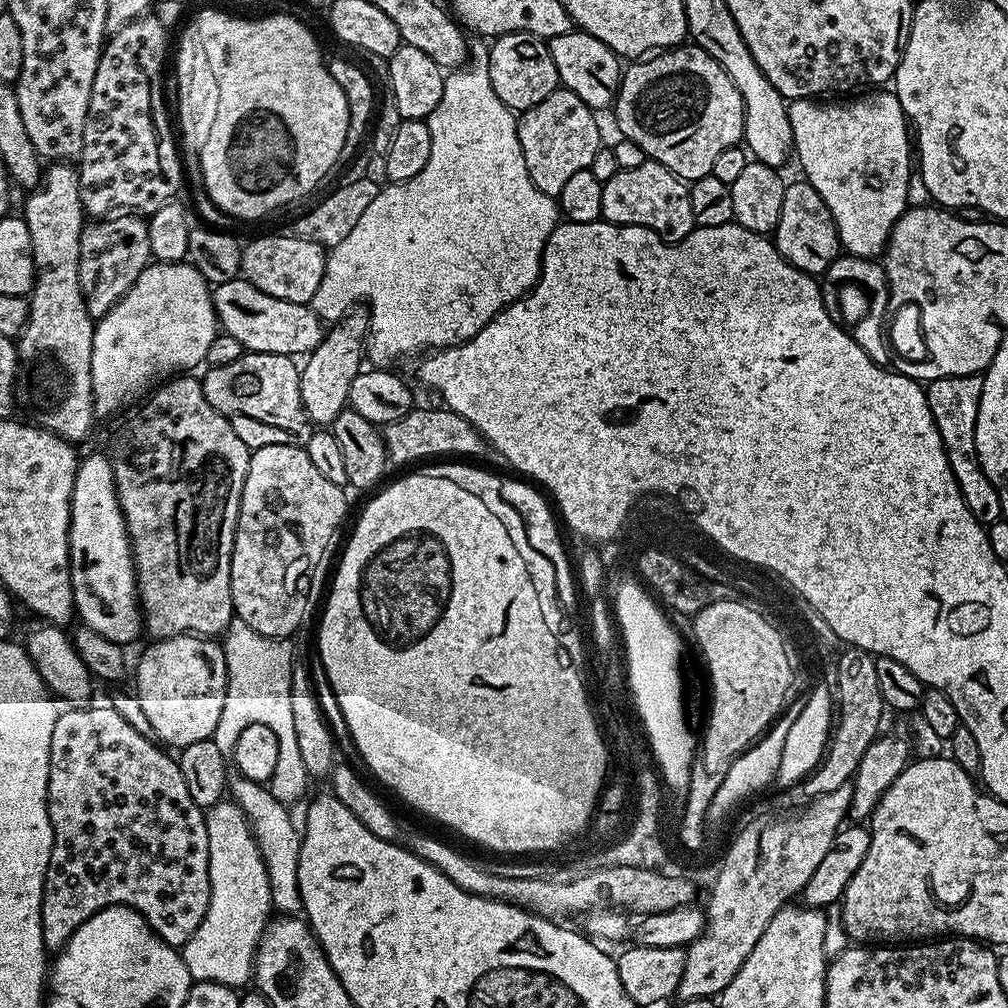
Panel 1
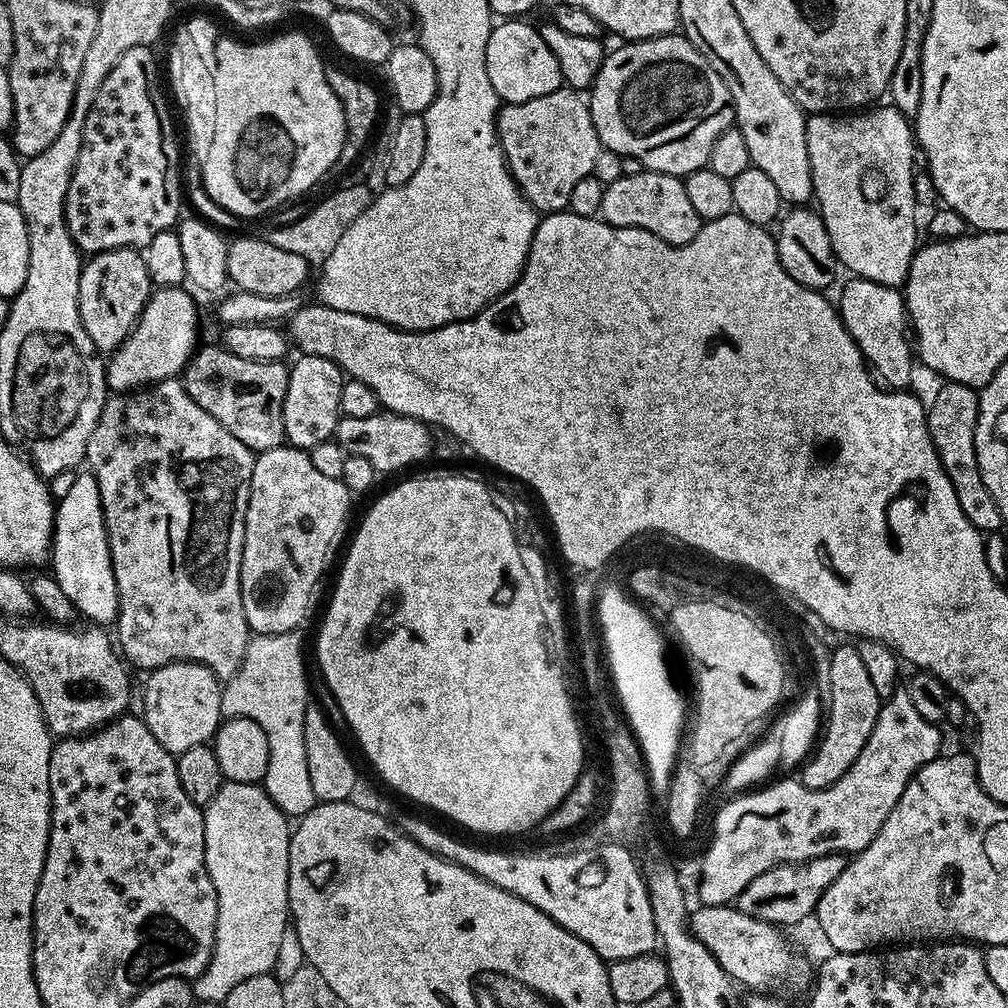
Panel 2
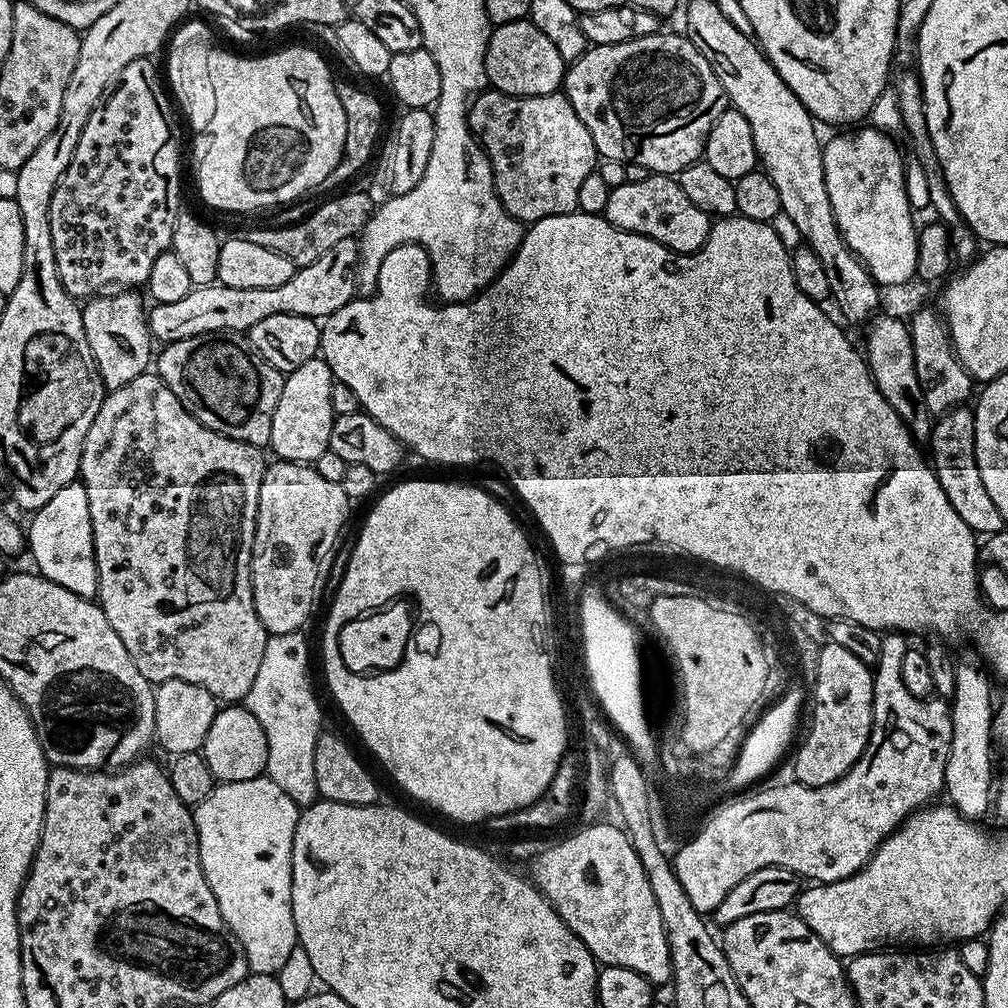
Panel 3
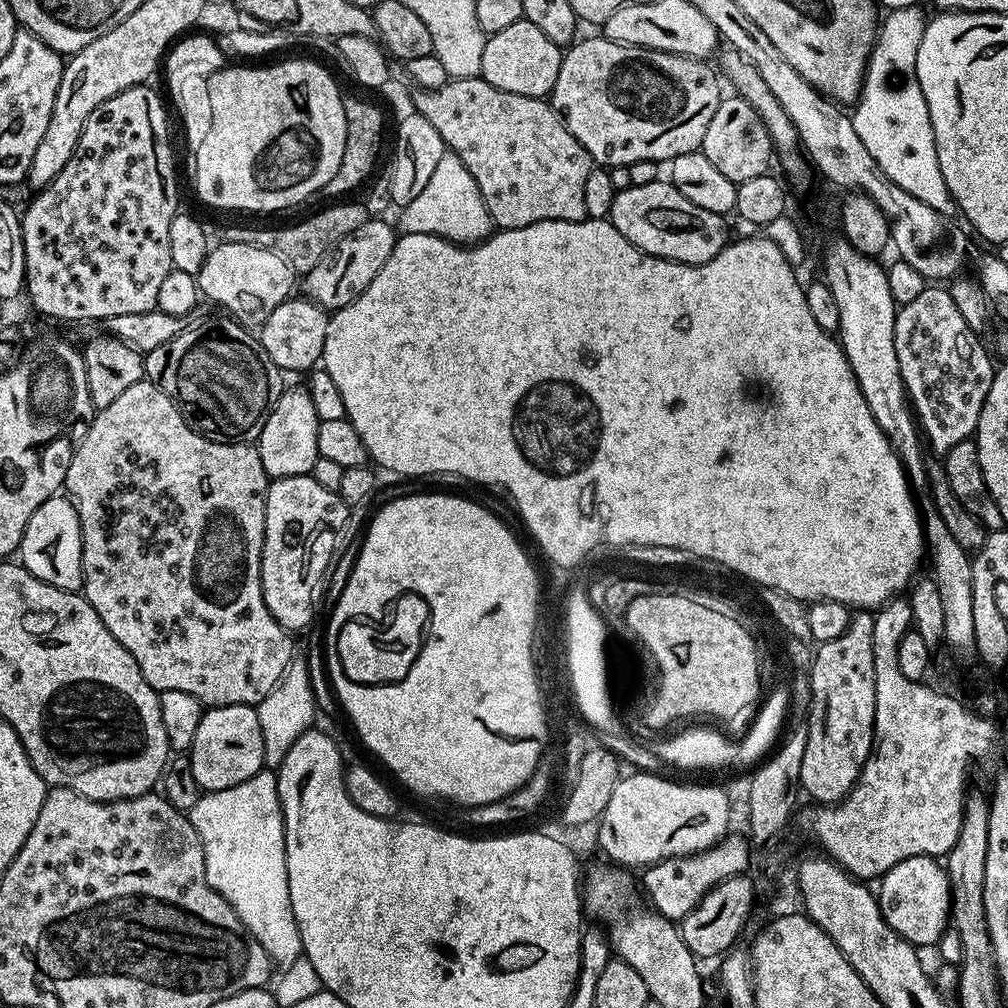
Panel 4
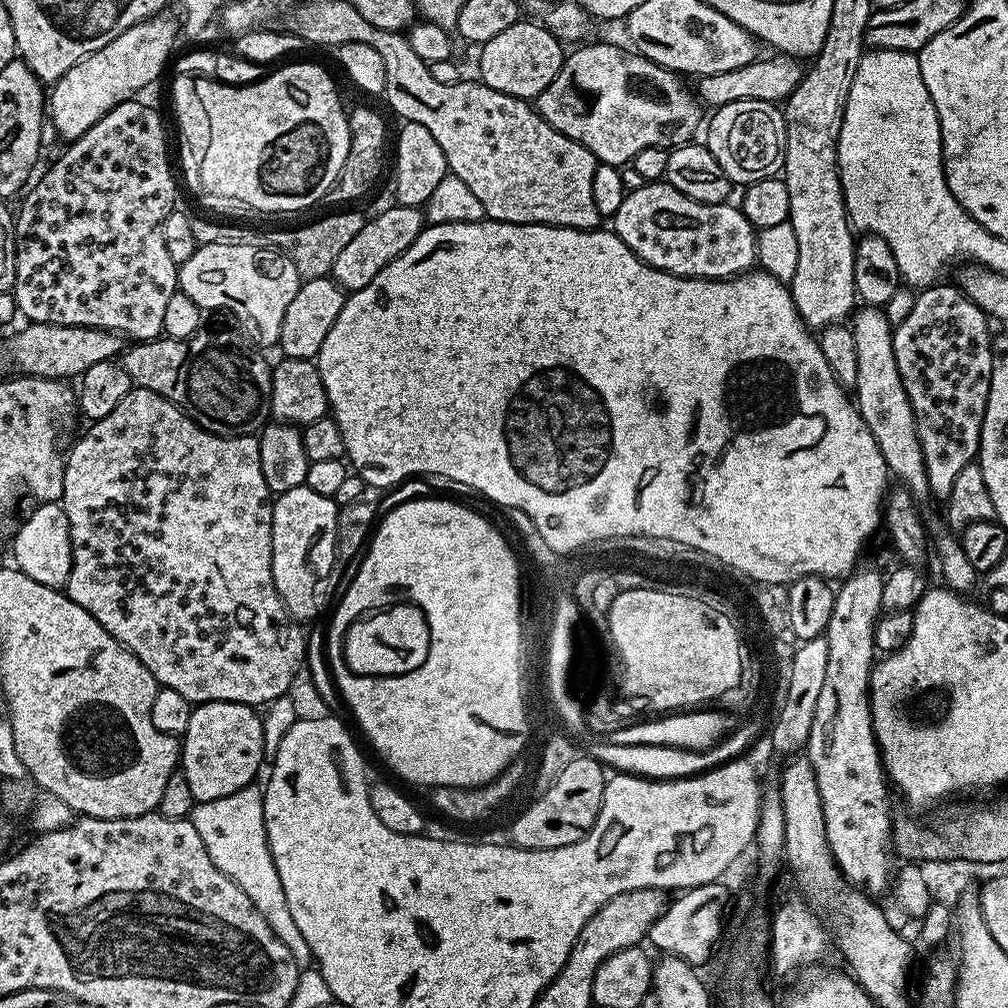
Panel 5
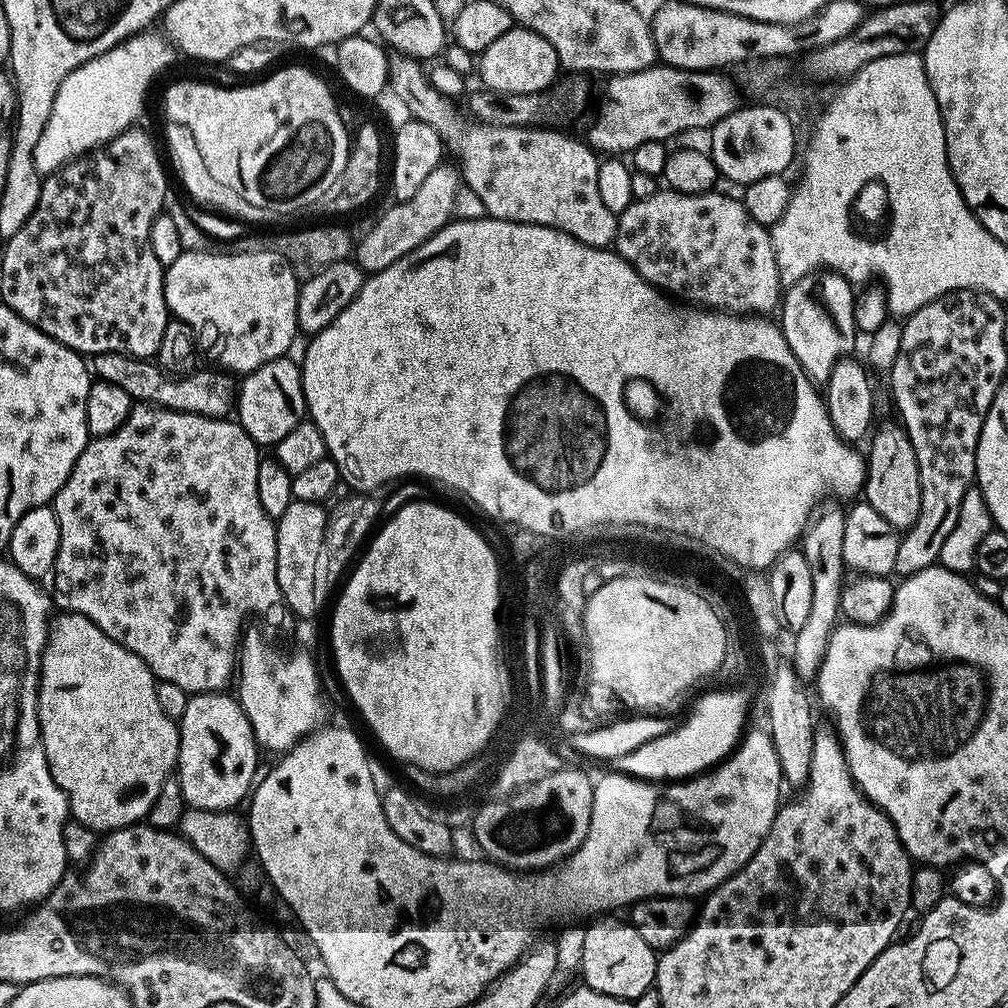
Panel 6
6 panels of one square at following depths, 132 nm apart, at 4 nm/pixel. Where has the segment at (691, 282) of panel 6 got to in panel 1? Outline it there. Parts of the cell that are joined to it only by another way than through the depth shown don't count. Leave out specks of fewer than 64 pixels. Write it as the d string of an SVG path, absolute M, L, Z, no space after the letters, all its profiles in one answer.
M647 159L634 169L621 168L603 186L600 215L609 224L649 228L669 242L686 239L696 227L694 210L690 210L689 185L657 160Z

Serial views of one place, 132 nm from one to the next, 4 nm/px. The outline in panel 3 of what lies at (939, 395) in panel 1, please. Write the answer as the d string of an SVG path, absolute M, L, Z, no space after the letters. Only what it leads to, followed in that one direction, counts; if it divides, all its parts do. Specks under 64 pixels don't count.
M968 406L952 408L939 417L932 425L930 463L932 469L936 471L936 477L943 492L946 493L946 498L950 498L950 506L954 506L958 518L962 518L962 522L966 522L966 526L970 526L972 532L987 538L995 532L1005 531L1006 522L998 506L994 506L986 485L982 483L982 474L978 474L975 425L975 411Z

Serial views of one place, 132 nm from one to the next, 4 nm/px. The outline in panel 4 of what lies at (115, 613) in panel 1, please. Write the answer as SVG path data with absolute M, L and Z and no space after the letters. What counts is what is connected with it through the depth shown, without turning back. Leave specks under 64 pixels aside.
M57 494L46 498L46 502L42 502L42 506L30 514L30 522L26 522L18 549L18 560L26 570L30 570L30 574L34 574L34 578L50 586L58 586L63 592L81 591L84 583L82 530L78 510L67 495Z

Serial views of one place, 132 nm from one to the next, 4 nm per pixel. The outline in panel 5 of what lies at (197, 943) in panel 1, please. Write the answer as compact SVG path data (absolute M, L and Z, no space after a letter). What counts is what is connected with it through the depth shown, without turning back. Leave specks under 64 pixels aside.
M249 786L234 794L226 794L226 798L197 802L192 808L190 819L194 830L202 834L202 842L206 842L206 854L210 854L214 866L218 866L222 874L226 874L235 884L242 886L242 890L246 890L246 898L254 902L258 914L266 918L270 930L274 930L274 934L288 947L290 954L294 954L296 963L301 966L311 965L312 951L310 946L306 946L306 938L302 938L294 917L290 915L286 890L282 890L282 882L270 854L264 821L263 791L259 787Z

